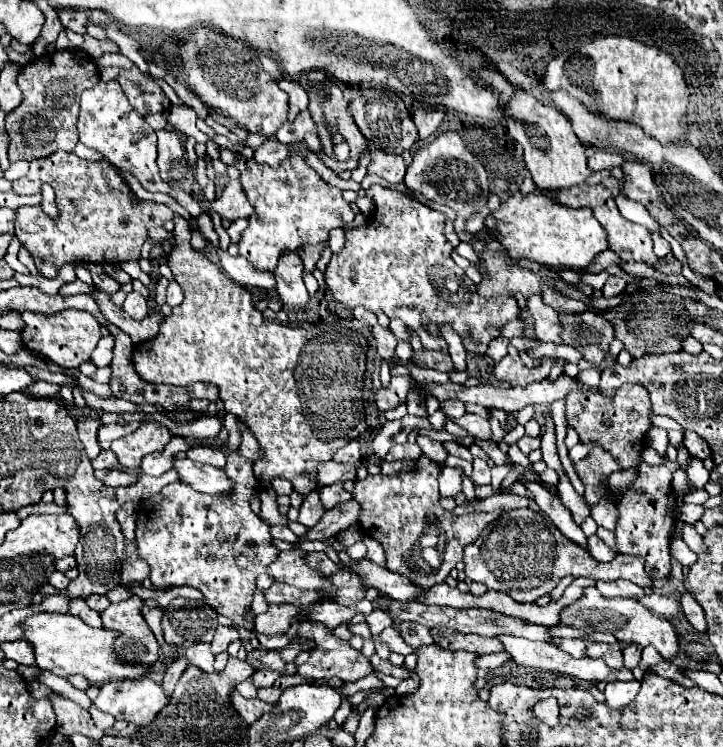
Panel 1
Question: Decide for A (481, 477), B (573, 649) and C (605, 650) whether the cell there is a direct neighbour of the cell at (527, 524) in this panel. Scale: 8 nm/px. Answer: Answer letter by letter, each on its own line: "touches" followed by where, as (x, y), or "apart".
A: apart
B: apart
C: apart

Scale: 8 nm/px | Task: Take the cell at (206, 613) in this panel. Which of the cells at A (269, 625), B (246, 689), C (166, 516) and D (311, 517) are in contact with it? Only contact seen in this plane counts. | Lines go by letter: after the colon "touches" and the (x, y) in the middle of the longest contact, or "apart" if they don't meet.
A: apart
B: apart
C: touches (210, 606)
D: apart

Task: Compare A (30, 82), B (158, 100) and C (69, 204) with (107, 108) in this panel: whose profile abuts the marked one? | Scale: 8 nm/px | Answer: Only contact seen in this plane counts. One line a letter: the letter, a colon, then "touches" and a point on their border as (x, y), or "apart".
A: touches (79, 110)
B: touches (128, 99)
C: touches (110, 162)

